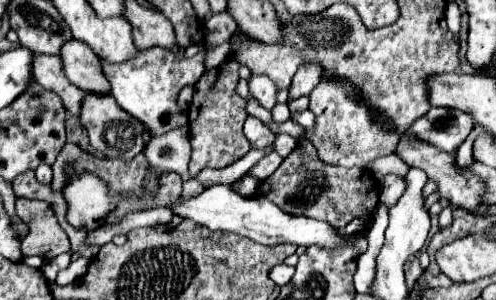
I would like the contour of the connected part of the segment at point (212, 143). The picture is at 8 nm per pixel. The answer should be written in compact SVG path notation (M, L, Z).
M225 60L218 68L206 72L196 82L196 92L192 98L192 104L188 108L188 120L190 120L190 144L192 144L192 158L190 158L190 174L196 176L202 168L224 168L240 160L248 150L250 144L242 132L242 124L246 120L244 110L244 98L240 98L234 92L234 86L238 82L238 68L236 64L230 72L220 72L221 66L229 60Z

